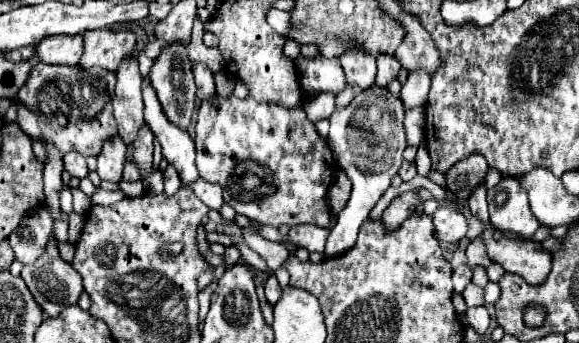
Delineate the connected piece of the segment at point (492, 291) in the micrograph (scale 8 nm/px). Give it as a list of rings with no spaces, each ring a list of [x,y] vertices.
[[[489,282],[489,284],[485,286],[485,304],[487,304],[487,306],[495,304],[495,302],[499,300],[499,296],[501,296],[499,284],[497,284],[497,282]]]

